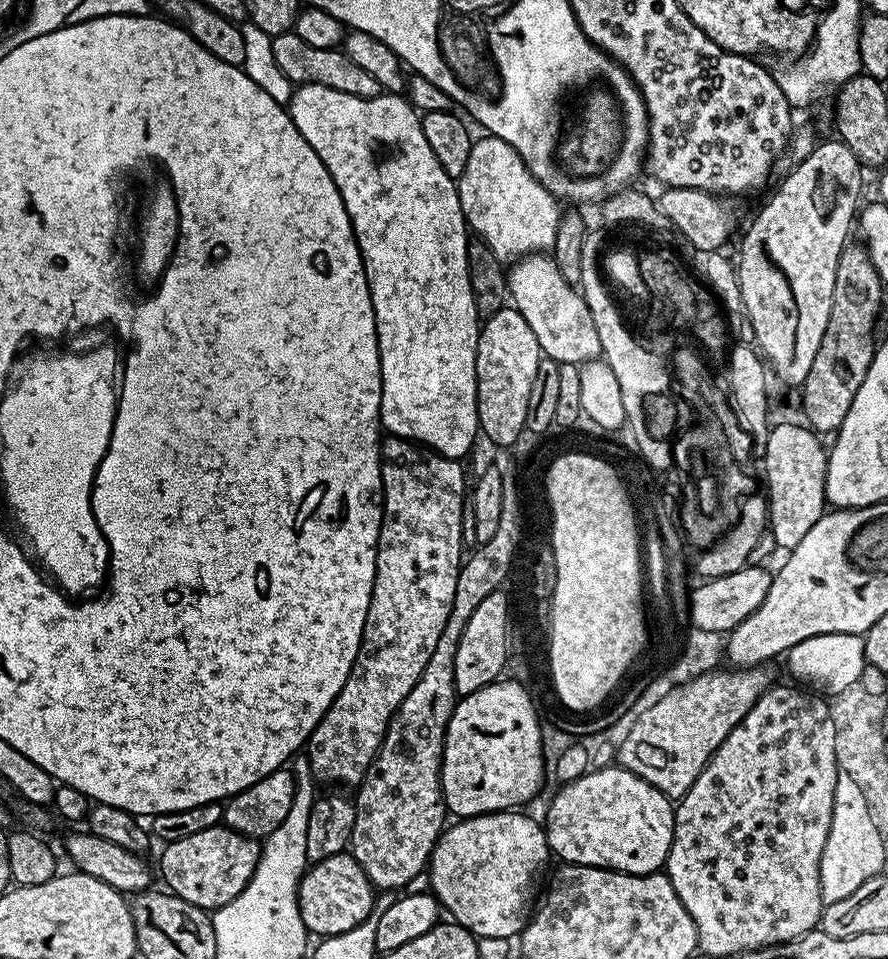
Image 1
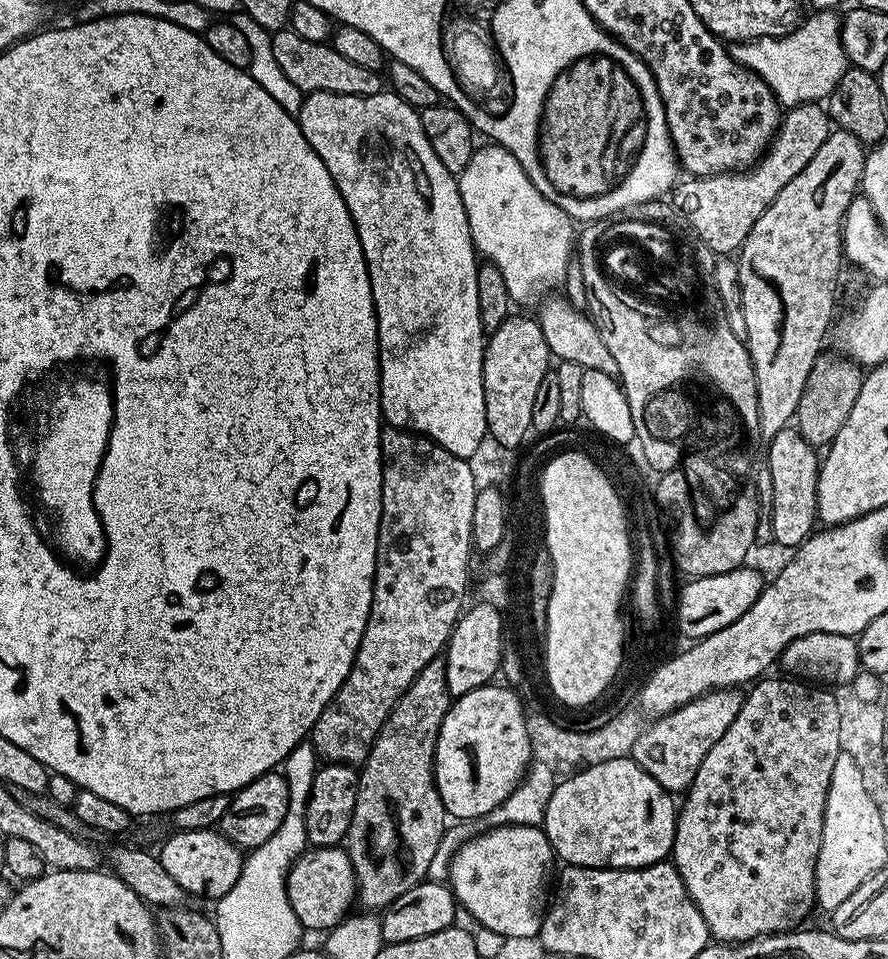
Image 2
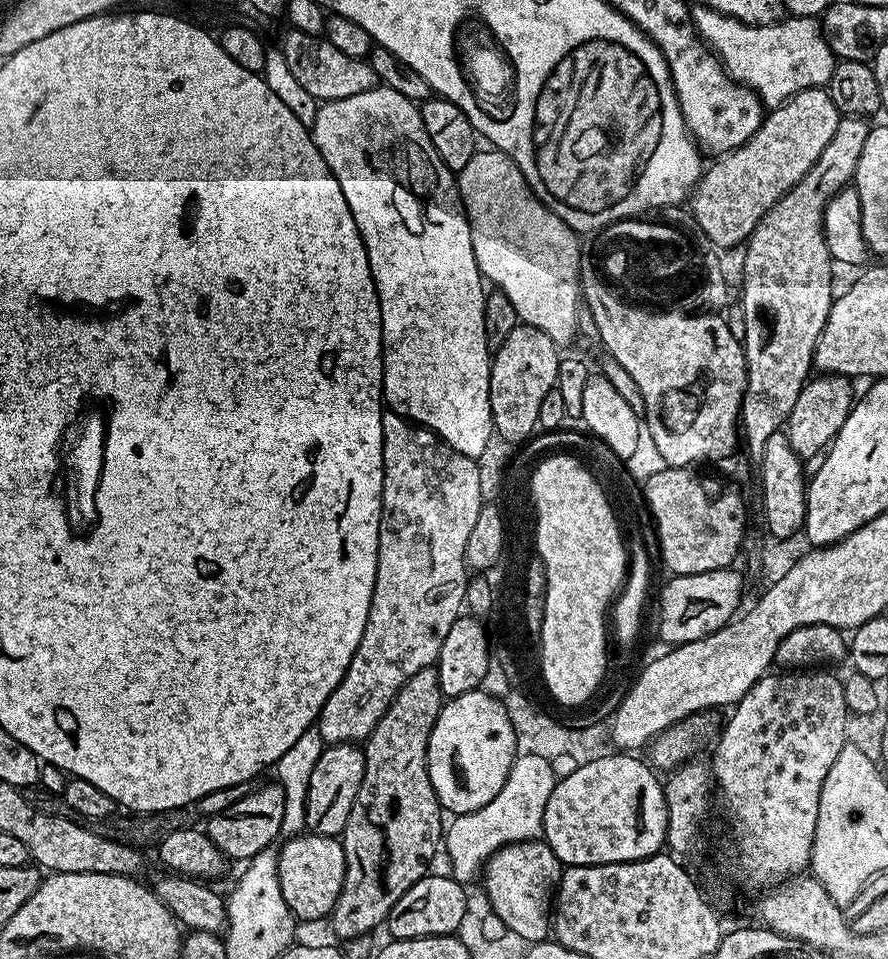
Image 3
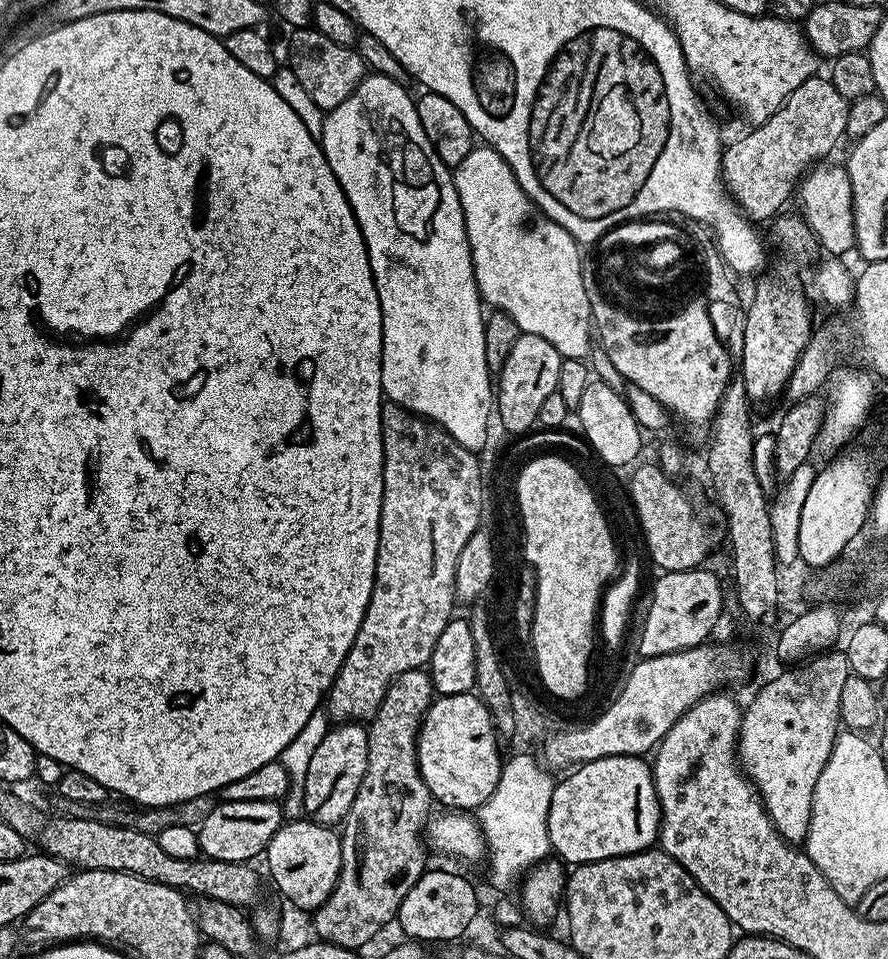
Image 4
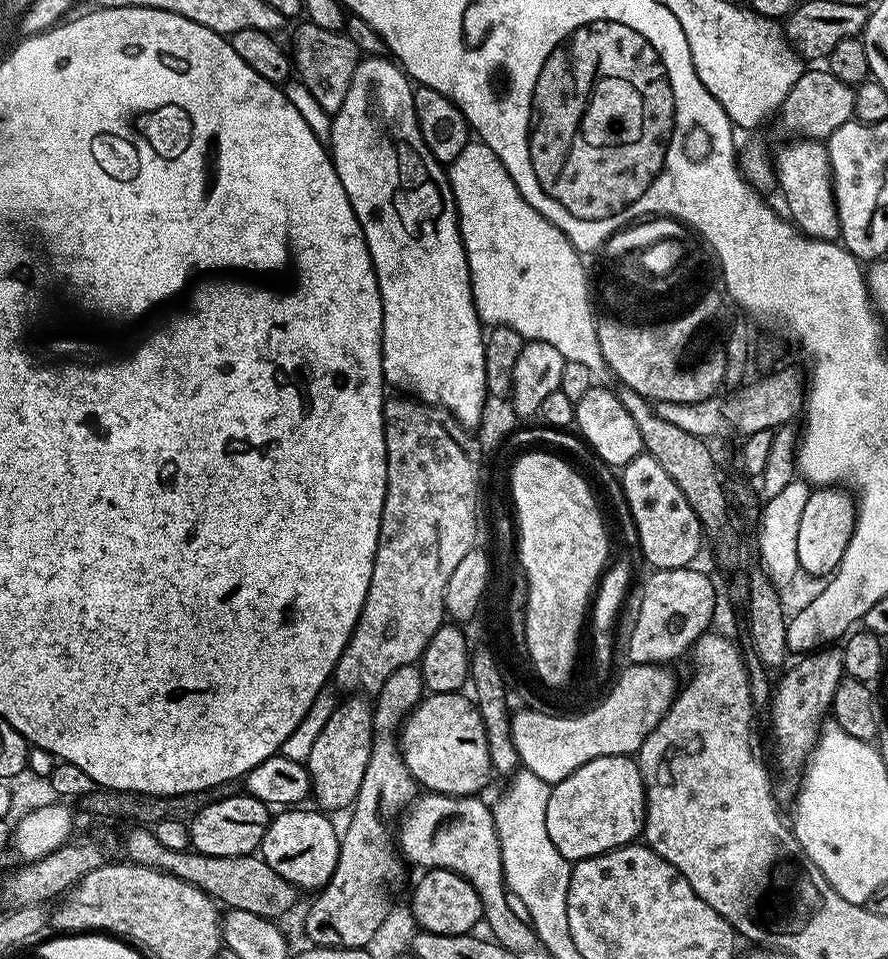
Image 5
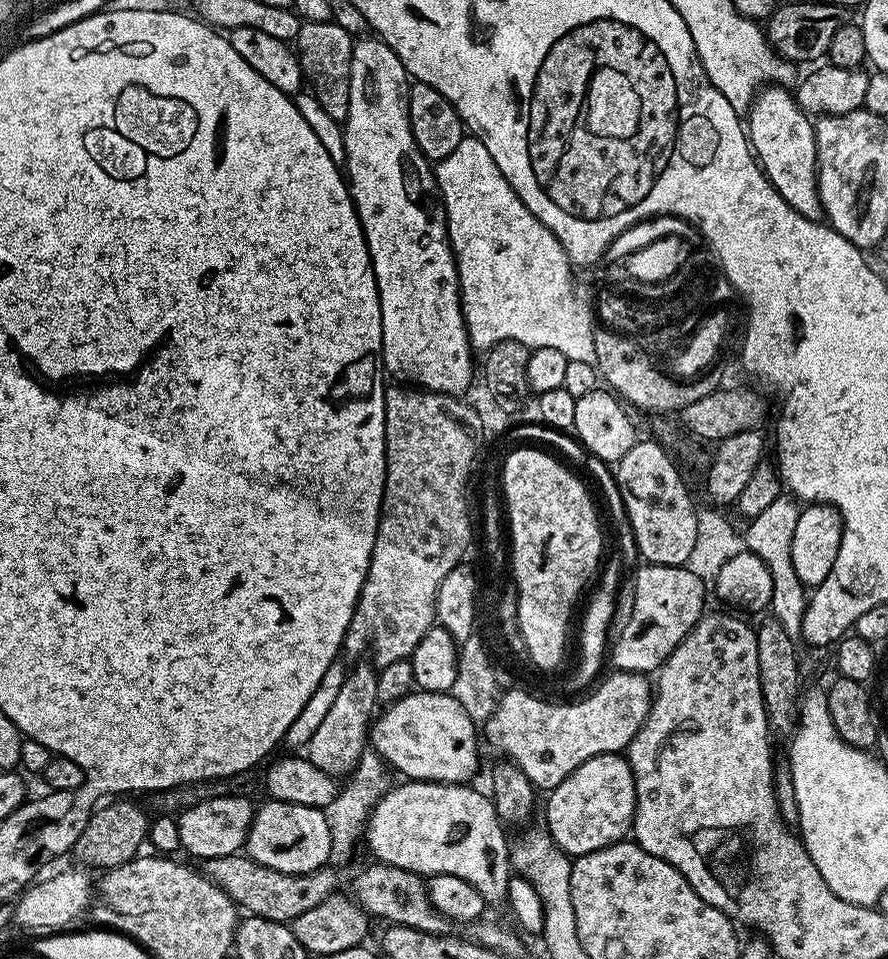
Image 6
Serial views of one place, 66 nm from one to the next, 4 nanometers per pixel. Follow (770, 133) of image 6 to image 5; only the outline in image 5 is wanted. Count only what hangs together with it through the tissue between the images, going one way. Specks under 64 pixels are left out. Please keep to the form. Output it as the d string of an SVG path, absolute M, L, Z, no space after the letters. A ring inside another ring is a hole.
M792 138L789 144L784 144L774 152L775 183L778 192L784 195L784 204L788 207L787 215L799 231L814 240L835 241L840 236L838 210L832 191L831 164L828 161L827 147L819 140Z

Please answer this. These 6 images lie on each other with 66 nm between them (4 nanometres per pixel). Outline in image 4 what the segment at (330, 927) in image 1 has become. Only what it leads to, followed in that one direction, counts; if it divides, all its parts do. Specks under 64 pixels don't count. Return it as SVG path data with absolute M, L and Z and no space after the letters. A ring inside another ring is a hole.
M309 818L288 820L281 823L280 828L274 834L274 838L270 838L266 849L267 856L268 872L272 875L272 880L276 883L277 890L284 895L282 897L285 901L293 903L298 908L307 910L320 908L328 901L334 886L338 882L338 874L342 866L340 837L331 827L316 824L315 821Z

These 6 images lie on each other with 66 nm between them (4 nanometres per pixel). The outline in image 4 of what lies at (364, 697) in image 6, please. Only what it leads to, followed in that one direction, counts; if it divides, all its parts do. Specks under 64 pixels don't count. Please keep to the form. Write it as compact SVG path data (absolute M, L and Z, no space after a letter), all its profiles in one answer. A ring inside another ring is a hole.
M342 722L333 725L314 750L313 760L304 779L304 812L316 824L334 828L341 825L369 765L369 736L365 725L358 722Z

